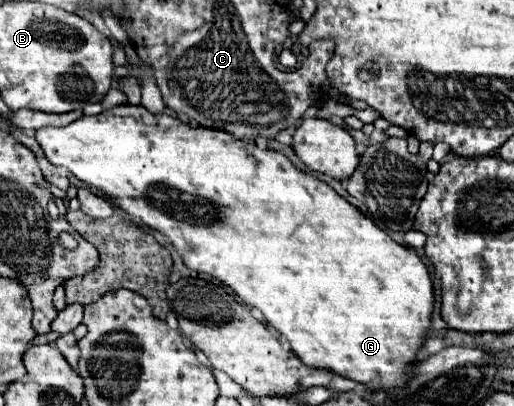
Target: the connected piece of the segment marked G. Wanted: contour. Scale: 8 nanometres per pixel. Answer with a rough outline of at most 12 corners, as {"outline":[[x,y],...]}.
{"outline":[[143,105],[45,157],[257,307],[403,387],[433,283],[283,153]]}

